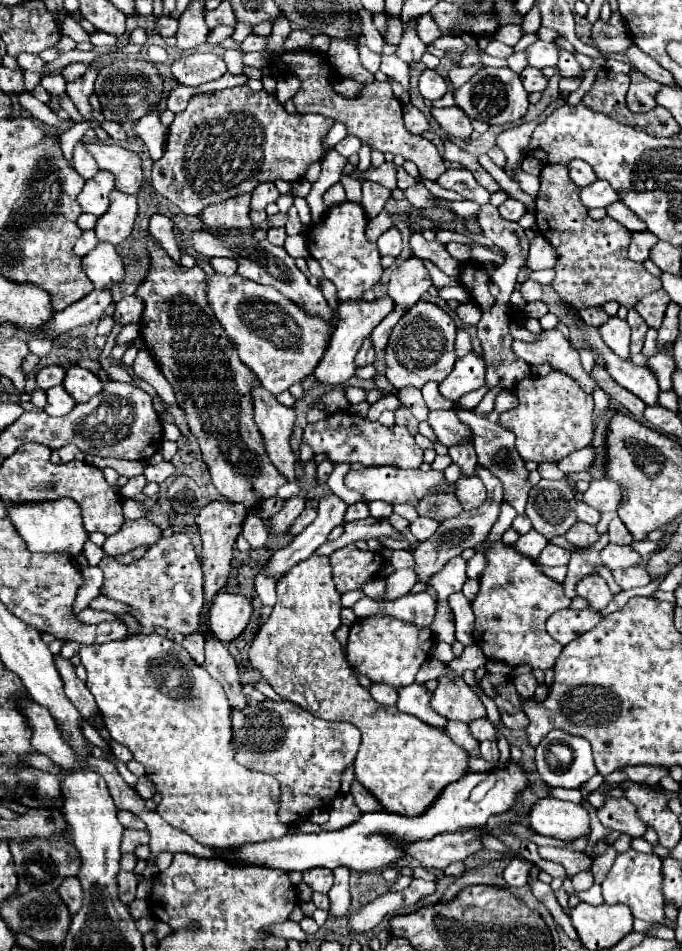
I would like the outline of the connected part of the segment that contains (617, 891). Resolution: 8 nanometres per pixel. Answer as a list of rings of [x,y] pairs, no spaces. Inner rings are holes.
[[[628,849],[626,853],[620,853],[608,871],[606,879],[602,881],[602,893],[604,893],[604,903],[608,905],[628,905],[632,915],[636,919],[644,919],[648,923],[658,923],[664,919],[664,893],[662,893],[662,859],[656,855],[646,855]]]

